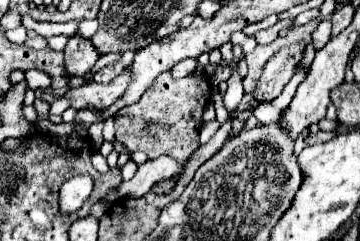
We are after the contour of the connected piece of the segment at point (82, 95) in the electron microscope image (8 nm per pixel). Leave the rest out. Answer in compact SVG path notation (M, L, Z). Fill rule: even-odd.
M128 66L112 82L108 82L104 86L92 82L92 84L86 84L80 88L70 88L66 92L66 98L72 100L72 108L76 108L76 110L84 110L86 106L104 110L104 108L112 106L118 98L122 98L122 94L126 92L130 82L132 82L132 70Z

